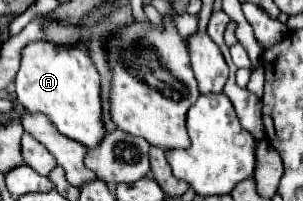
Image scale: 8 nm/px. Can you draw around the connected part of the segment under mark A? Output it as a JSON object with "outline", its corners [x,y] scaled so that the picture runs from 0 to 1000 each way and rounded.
{"outline":[[[145,199],[106,209],[73,249],[73,318],[53,378],[53,478],[59,507],[92,557],[132,557],[165,587],[165,607],[205,657],[211,677],[277,716],[284,736],[310,746],[343,697],[350,647],[337,607],[337,498],[330,498],[330,368],[297,299],[290,259],[271,239],[211,239],[211,229],[172,229]]]}

